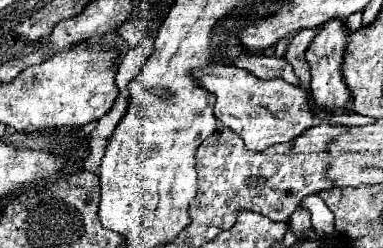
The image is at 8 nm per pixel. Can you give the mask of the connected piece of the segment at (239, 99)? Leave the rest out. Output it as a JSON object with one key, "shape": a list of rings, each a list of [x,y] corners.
{"shape":[[[212,64],[204,70],[196,70],[194,78],[200,80],[202,88],[218,98],[214,108],[216,118],[226,128],[240,134],[246,148],[252,152],[260,152],[272,144],[290,142],[290,138],[298,138],[298,134],[314,126],[316,114],[312,112],[312,96],[300,86],[292,86],[280,78],[260,80],[248,70],[232,64]]]}

